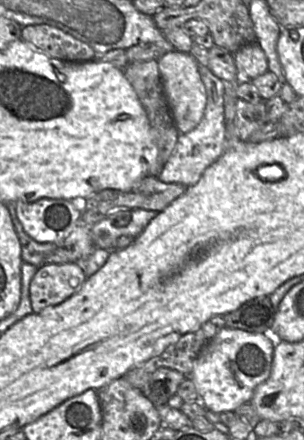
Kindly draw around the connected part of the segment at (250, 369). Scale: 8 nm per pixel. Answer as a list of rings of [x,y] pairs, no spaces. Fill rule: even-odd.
[[[224,326],[203,347],[186,377],[193,381],[198,400],[206,410],[217,414],[232,412],[249,402],[255,388],[268,378],[272,356],[273,343],[263,333],[249,333]]]

